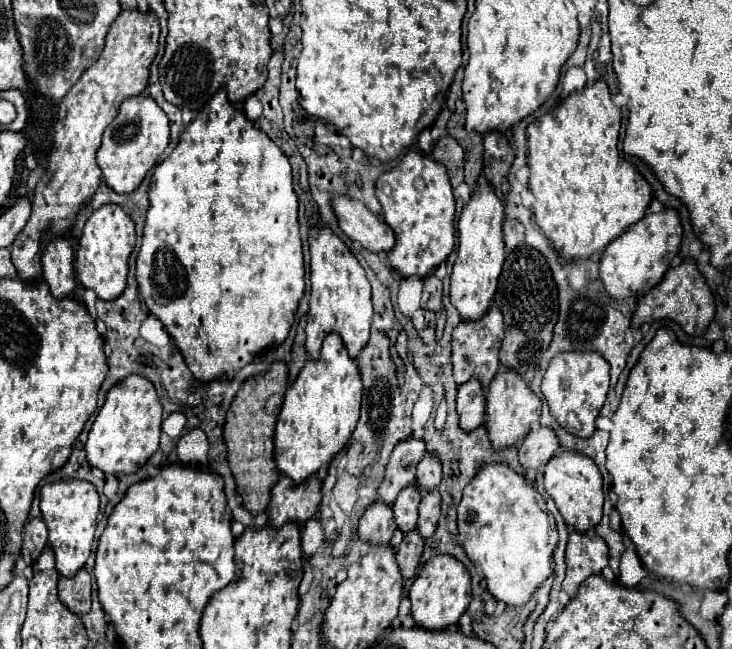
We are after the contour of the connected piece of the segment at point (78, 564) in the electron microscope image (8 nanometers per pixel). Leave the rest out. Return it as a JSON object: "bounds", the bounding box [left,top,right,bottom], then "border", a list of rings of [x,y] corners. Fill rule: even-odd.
{"bounds":[40,479,100,577],"border":[[[70,479],[70,481],[56,481],[48,483],[40,489],[40,509],[44,523],[48,525],[48,543],[56,555],[56,569],[64,577],[72,577],[78,569],[84,567],[90,547],[94,541],[94,531],[96,531],[96,515],[100,507],[98,491],[92,483],[80,481],[80,479]]]}

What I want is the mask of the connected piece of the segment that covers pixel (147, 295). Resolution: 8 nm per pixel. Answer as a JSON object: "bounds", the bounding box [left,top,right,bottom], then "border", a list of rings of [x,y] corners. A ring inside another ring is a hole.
{"bounds":[136,91,304,381],"border":[[[218,91],[210,99],[210,103],[198,113],[198,117],[184,129],[174,151],[154,169],[150,179],[148,199],[150,199],[150,209],[146,213],[142,247],[136,261],[136,279],[138,279],[140,295],[144,297],[144,305],[148,313],[156,315],[168,329],[170,337],[176,341],[176,347],[182,353],[194,377],[202,381],[212,381],[220,375],[232,375],[234,371],[250,363],[250,359],[258,351],[270,345],[282,343],[290,331],[294,313],[304,295],[304,259],[302,259],[302,243],[300,243],[300,231],[298,231],[298,199],[292,189],[292,167],[288,163],[288,157],[282,153],[282,149],[276,147],[276,143],[272,143],[272,139],[268,139],[268,135],[264,135],[264,131],[260,131],[260,127],[256,127],[256,123],[252,123],[242,111],[238,111],[232,103],[228,103],[228,97],[224,95],[224,91]]]}

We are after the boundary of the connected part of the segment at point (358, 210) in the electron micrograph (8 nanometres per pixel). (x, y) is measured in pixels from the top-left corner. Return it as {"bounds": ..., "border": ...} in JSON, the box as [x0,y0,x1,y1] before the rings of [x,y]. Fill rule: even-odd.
{"bounds":[334,197,396,253],"border":[[[336,197],[334,211],[340,221],[340,229],[370,253],[388,253],[396,245],[394,231],[386,221],[370,213],[360,201],[350,197]]]}

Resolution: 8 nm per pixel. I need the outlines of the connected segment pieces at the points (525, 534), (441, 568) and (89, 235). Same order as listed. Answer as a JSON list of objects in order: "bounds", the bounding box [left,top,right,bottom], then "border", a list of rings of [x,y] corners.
[{"bounds":[458,461,558,605],"border":[[[504,461],[484,463],[464,487],[458,531],[466,555],[482,567],[488,593],[506,605],[524,605],[550,575],[550,557],[558,541],[554,517],[536,485]]]},{"bounds":[408,555,472,629],"border":[[[434,555],[412,583],[408,595],[412,601],[412,617],[416,623],[420,623],[420,627],[436,629],[456,625],[458,617],[468,609],[472,599],[470,573],[452,555]]]},{"bounds":[76,203,136,301],"border":[[[108,203],[96,209],[84,225],[80,245],[76,251],[76,275],[82,281],[82,285],[94,289],[96,295],[104,301],[116,299],[126,289],[128,257],[134,249],[134,241],[136,241],[134,221],[122,205]]]}]

